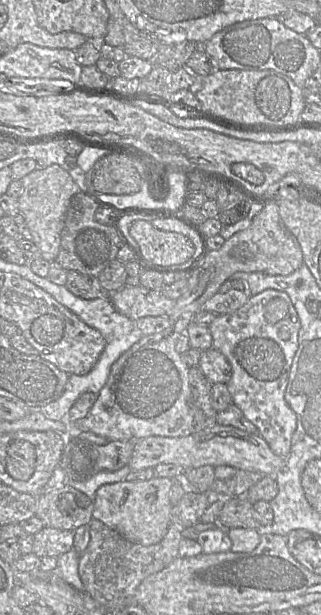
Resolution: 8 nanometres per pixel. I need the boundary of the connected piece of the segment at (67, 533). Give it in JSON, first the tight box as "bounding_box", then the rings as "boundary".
{"bounding_box":[33,527,74,557],"boundary":[[[44,527],[33,536],[33,554],[56,557],[67,553],[74,546],[74,531]]]}

